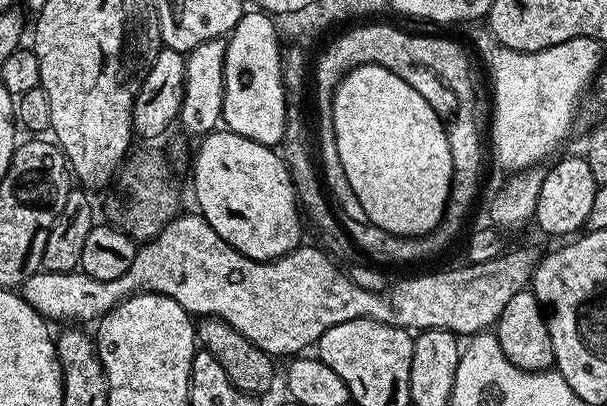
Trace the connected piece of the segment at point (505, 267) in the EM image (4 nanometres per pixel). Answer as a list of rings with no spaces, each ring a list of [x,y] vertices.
[[[180,214],[166,224],[163,229],[156,234],[154,240],[148,240],[140,243],[135,250],[135,257],[133,263],[129,265],[129,270],[125,270],[125,274],[121,274],[121,278],[113,278],[112,280],[98,280],[92,276],[87,276],[82,270],[73,272],[45,272],[37,271],[29,278],[25,278],[25,282],[21,285],[21,295],[25,302],[29,302],[29,306],[33,306],[33,310],[37,310],[39,315],[48,322],[54,320],[67,320],[63,322],[83,322],[79,320],[92,320],[98,322],[102,320],[103,316],[109,310],[116,308],[123,300],[128,300],[130,296],[136,296],[138,292],[156,292],[165,298],[173,298],[173,302],[177,302],[186,312],[191,313],[195,318],[206,318],[209,316],[217,316],[224,320],[229,326],[233,326],[233,330],[241,330],[241,334],[245,334],[245,338],[249,338],[249,342],[253,342],[257,346],[261,346],[261,350],[268,352],[272,358],[280,358],[279,356],[287,356],[286,358],[294,357],[296,354],[303,354],[308,351],[310,346],[318,345],[319,339],[322,338],[329,330],[333,330],[333,326],[338,326],[343,322],[352,322],[354,319],[373,319],[379,323],[388,324],[391,327],[397,327],[406,330],[422,330],[424,328],[440,328],[441,330],[449,330],[455,333],[460,338],[470,338],[476,332],[486,332],[492,326],[498,324],[501,310],[505,310],[505,305],[514,298],[516,294],[528,291],[531,276],[535,273],[535,266],[539,263],[540,253],[535,253],[531,248],[515,248],[512,252],[504,251],[502,254],[495,257],[489,262],[477,262],[472,264],[470,262],[464,263],[464,268],[447,268],[444,272],[423,272],[420,276],[407,276],[404,280],[399,280],[390,285],[389,291],[384,294],[371,293],[369,290],[363,290],[361,286],[357,285],[355,281],[351,280],[348,273],[342,268],[339,269],[334,264],[336,261],[322,247],[306,248],[300,246],[294,248],[292,252],[286,252],[283,256],[278,256],[275,260],[254,260],[245,254],[241,254],[233,246],[229,246],[229,242],[225,242],[221,238],[221,234],[217,234],[217,230],[213,230],[213,226],[209,226],[209,222],[202,216],[202,214],[194,214],[195,216],[186,216]]]

